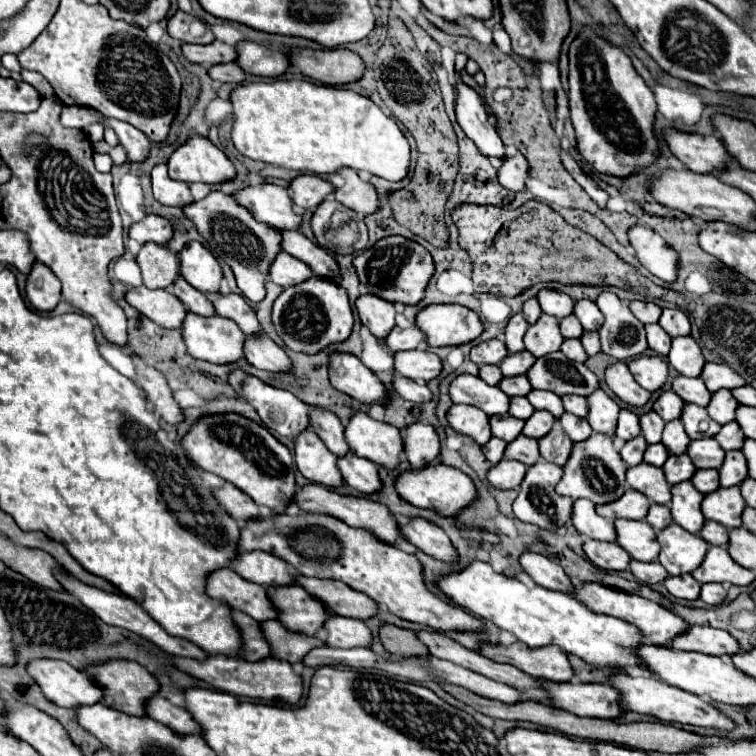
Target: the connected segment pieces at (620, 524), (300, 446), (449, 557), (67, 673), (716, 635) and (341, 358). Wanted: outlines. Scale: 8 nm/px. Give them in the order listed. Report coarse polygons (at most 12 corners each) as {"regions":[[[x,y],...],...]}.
{"regions":[[[615,521],[617,543],[635,559],[659,557],[657,531],[645,521]],[[313,431],[295,441],[295,463],[311,483],[341,487],[337,457]],[[417,517],[401,531],[423,553],[459,561],[445,531]],[[57,659],[27,667],[45,697],[77,709],[103,701],[103,689]],[[693,625],[673,639],[679,651],[717,655],[741,653],[721,629]],[[333,353],[329,379],[363,405],[385,405],[387,387],[355,355]]]}

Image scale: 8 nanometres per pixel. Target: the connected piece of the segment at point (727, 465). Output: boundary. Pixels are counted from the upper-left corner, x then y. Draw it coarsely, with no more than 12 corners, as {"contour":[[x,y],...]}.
{"contour":[[727,451],[719,469],[721,487],[747,479],[747,459],[741,451]]}

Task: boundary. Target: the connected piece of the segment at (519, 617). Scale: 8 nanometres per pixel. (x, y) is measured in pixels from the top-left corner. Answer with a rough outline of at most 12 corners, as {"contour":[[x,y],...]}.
{"contour":[[483,561],[443,577],[457,605],[529,647],[647,669],[643,635]]}

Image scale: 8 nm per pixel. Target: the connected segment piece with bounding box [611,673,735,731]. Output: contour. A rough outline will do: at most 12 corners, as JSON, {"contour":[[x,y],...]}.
{"contour":[[619,673],[611,685],[631,711],[667,723],[733,731],[709,699],[657,677]]}

